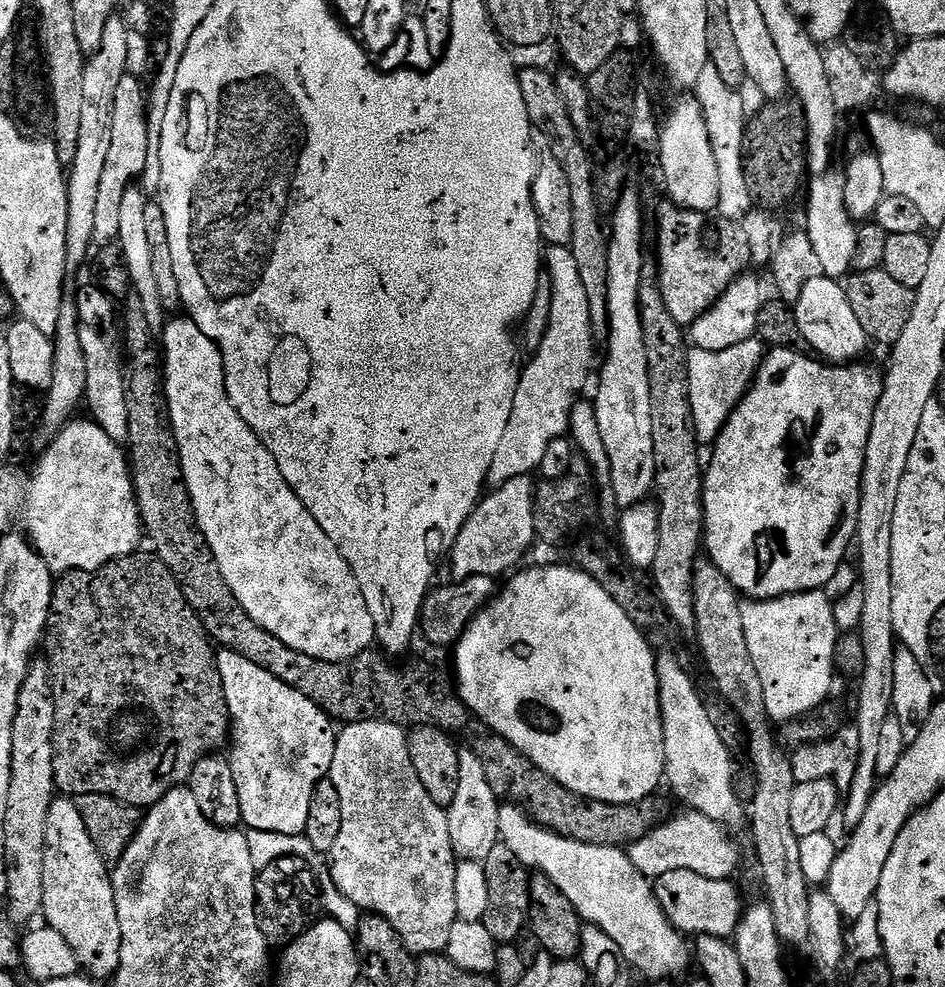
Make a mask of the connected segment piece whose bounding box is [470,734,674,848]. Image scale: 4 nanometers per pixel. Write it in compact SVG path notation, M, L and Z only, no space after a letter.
M483 735L474 737L470 748L476 752L485 767L486 782L493 788L493 794L523 808L535 824L541 824L554 834L565 836L574 842L586 842L590 846L631 846L635 840L641 840L648 832L665 824L673 815L674 809L660 794L648 796L636 804L607 804L574 794L538 770L534 762L530 762L501 736Z

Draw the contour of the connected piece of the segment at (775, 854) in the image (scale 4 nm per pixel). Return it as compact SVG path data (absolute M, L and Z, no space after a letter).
M711 562L697 563L696 573L694 574L694 610L696 611L696 630L694 639L700 643L700 652L704 655L704 664L708 667L708 672L712 675L712 680L716 683L716 688L720 691L719 699L723 703L728 704L738 714L738 718L744 724L744 734L746 737L746 749L748 748L748 756L752 759L752 772L756 775L756 789L752 792L752 805L749 803L746 808L746 820L750 825L752 823L752 840L756 843L756 856L760 859L760 872L764 875L764 884L768 887L767 907L771 908L774 914L774 926L776 932L780 936L781 945L788 946L793 944L794 947L800 948L807 945L810 941L810 885L806 874L802 874L802 858L800 857L800 841L801 839L794 834L794 829L790 826L790 802L793 801L794 790L796 788L796 779L794 778L794 770L792 769L792 761L789 753L778 743L777 737L774 735L773 725L768 718L766 710L766 698L762 694L762 678L758 678L758 670L754 670L754 658L750 658L750 646L746 646L746 630L742 630L742 610L740 605L741 597L738 595L736 587L726 578L726 574L722 574L722 570L718 570L718 566L714 566Z

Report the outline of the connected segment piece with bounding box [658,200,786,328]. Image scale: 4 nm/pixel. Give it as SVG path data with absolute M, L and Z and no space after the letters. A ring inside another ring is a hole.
M666 200L662 206L666 214L658 222L658 264L660 266L660 284L658 290L670 316L683 328L690 328L705 314L746 270L750 262L769 263L778 252L786 237L781 222L764 210L752 210L733 225L734 230L721 244L717 254L706 246L704 230L707 215Z

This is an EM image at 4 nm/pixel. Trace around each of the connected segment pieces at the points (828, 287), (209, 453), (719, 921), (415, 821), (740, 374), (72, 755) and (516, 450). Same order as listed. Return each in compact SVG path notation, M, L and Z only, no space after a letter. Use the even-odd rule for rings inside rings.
M821 274L807 282L803 292L801 292L801 296L794 305L796 329L800 332L800 340L803 343L808 343L813 348L811 351L817 357L823 358L828 362L856 362L863 357L860 355L870 347L870 341L866 330L862 330L862 322L858 322L858 314L854 314L854 306L850 306L845 285L843 283L835 284L832 280L835 279Z
M169 319L162 329L166 419L176 437L184 481L196 511L196 524L218 562L218 570L222 570L226 586L230 586L246 614L288 648L335 664L353 660L358 653L369 651L376 639L374 618L370 618L362 590L346 558L342 558L334 542L326 538L322 526L314 522L294 490L290 490L286 478L282 478L270 450L266 450L254 430L234 410L224 381L224 359L216 343L206 338L193 320L183 319Z
M670 870L670 874L655 877L656 897L677 932L697 936L731 937L742 919L740 892L731 879L711 880L690 870Z
M354 722L353 724L344 724L339 729L336 738L336 749L332 759L330 769L330 779L334 787L338 790L338 795L342 804L342 826L338 833L337 842L330 853L332 859L332 869L330 875L334 886L343 894L348 901L365 913L373 916L380 916L402 938L402 942L408 947L409 952L413 954L440 954L447 949L450 942L450 930L457 922L455 910L455 874L458 865L458 859L452 851L450 838L450 822L445 809L436 805L434 798L426 794L426 786L422 786L422 778L418 778L418 770L414 770L414 762L410 762L410 750L408 749L409 733L398 724L390 722Z
M750 337L722 351L706 351L695 347L688 356L688 391L692 416L695 418L697 441L715 443L733 410L747 396L766 355L764 342Z
M140 555L122 556L93 572L65 572L55 581L52 589L52 608L48 612L46 629L46 648L48 644L46 659L52 674L52 700L56 704L52 753L57 789L68 798L82 794L102 794L121 800L129 808L147 810L170 790L187 785L198 761L203 760L205 756L219 753L221 751L219 748L229 743L230 721L226 694L216 665L217 649L208 631L196 617L196 611L186 602L174 574L170 574L166 565L159 558Z
M549 247L546 252L546 270L547 266L548 276L552 279L548 329L540 340L536 357L523 365L518 390L514 394L514 406L510 410L510 422L502 434L502 442L498 442L498 454L494 454L492 468L488 471L487 483L492 486L506 484L519 476L532 476L540 468L550 442L569 435L572 409L581 399L580 391L587 386L588 379L594 376L594 317L571 247Z

